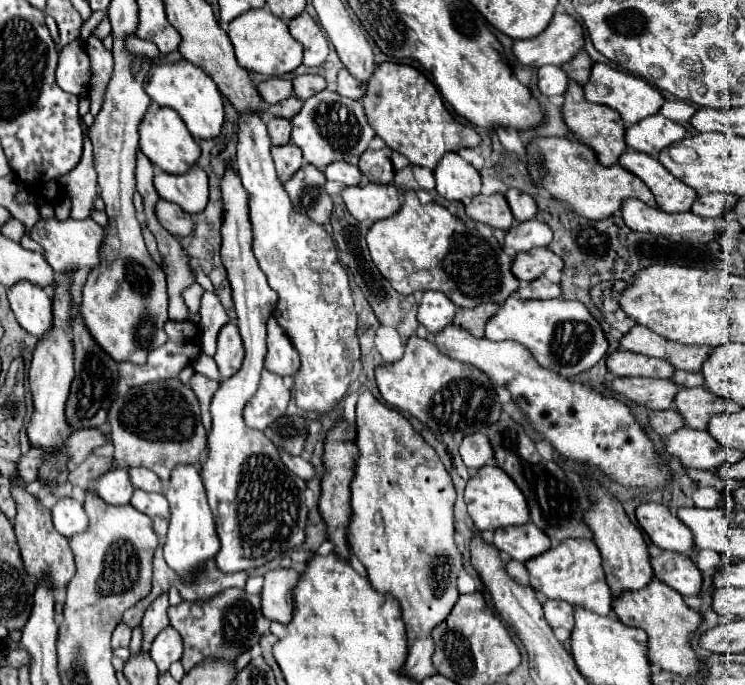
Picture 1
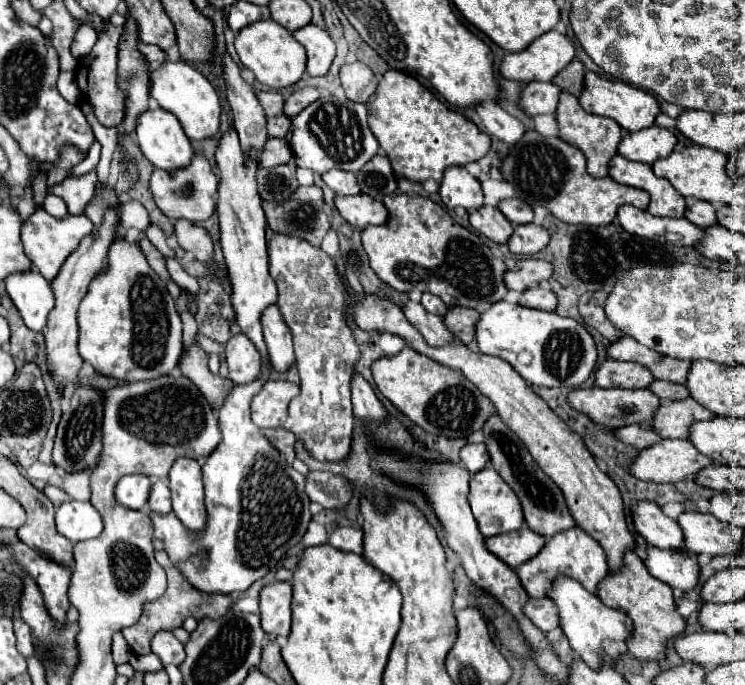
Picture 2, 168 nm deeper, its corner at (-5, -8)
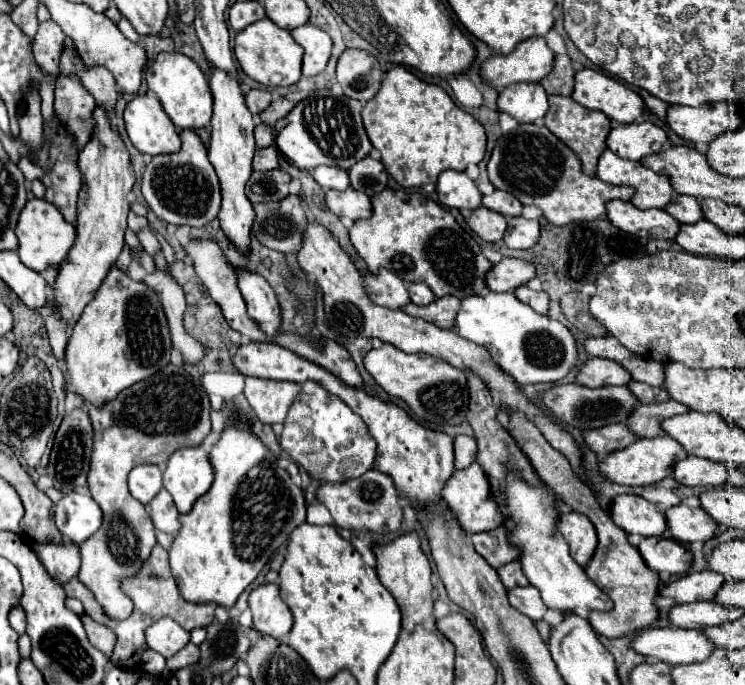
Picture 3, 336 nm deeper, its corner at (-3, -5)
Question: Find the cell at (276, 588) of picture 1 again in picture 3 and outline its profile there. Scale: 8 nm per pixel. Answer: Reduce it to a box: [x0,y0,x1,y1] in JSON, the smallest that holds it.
[248,584,292,638]

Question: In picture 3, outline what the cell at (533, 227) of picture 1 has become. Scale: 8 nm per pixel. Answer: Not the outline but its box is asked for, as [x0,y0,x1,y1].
[504,216,540,250]

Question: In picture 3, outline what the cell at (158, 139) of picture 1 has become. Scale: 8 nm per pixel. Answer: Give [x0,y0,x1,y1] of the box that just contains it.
[124,92,180,156]

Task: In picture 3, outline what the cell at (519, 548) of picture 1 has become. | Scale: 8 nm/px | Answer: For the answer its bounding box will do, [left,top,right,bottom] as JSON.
[472,526,516,568]

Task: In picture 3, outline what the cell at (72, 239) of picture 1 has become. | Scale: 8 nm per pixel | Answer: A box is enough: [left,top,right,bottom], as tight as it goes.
[16,198,76,272]

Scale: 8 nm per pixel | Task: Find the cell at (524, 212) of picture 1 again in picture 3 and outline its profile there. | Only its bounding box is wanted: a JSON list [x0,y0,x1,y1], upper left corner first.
[482,190,522,216]

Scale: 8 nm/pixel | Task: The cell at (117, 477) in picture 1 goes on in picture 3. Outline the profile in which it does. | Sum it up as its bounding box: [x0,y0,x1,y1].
[128,464,162,504]

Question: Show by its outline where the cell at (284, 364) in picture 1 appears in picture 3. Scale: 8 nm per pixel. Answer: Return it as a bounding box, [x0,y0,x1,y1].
[238,268,280,336]

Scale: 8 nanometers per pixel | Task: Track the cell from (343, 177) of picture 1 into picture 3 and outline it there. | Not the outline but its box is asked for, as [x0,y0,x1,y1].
[312,166,350,190]

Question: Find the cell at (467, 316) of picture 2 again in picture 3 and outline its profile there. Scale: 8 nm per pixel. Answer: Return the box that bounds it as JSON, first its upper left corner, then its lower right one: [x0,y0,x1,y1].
[404,296,460,328]

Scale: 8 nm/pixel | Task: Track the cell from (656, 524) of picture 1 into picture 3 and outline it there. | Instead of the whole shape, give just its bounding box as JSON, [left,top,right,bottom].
[610,494,666,536]

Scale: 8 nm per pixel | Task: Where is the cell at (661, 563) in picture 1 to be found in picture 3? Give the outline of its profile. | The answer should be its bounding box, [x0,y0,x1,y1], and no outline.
[638,536,692,576]

